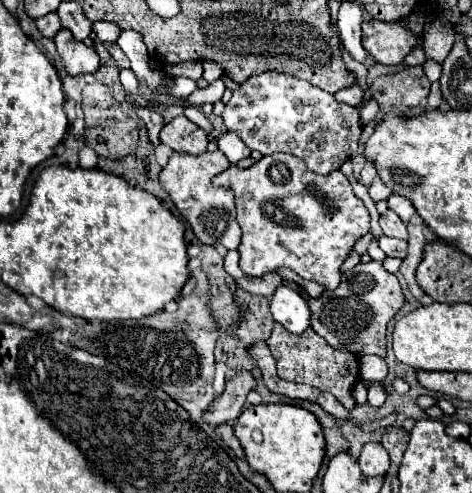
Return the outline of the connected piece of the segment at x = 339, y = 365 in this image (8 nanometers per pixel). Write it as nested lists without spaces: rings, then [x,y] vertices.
[[[275,324],[267,344],[277,362],[277,372],[283,380],[301,382],[323,392],[331,392],[345,408],[355,408],[355,400],[351,394],[355,384],[359,382],[359,360],[355,354],[333,350],[313,328],[305,330],[305,334],[291,334],[281,324]]]

